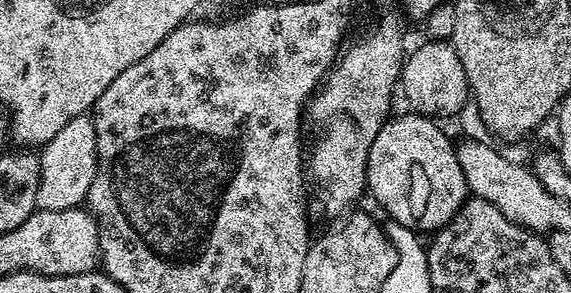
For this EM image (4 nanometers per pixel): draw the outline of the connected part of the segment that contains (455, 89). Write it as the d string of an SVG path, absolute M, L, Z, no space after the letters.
M423 41L415 52L406 56L401 76L401 95L411 102L410 110L428 117L455 115L469 103L465 69L454 47L447 41Z

